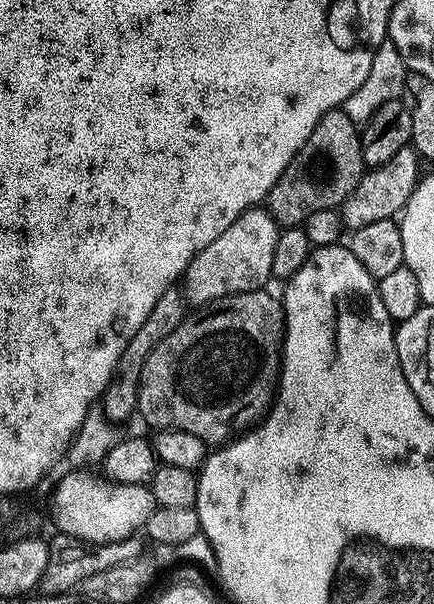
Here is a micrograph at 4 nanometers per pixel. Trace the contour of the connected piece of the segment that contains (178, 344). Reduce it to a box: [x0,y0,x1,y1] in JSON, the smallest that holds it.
[138,289,284,445]

